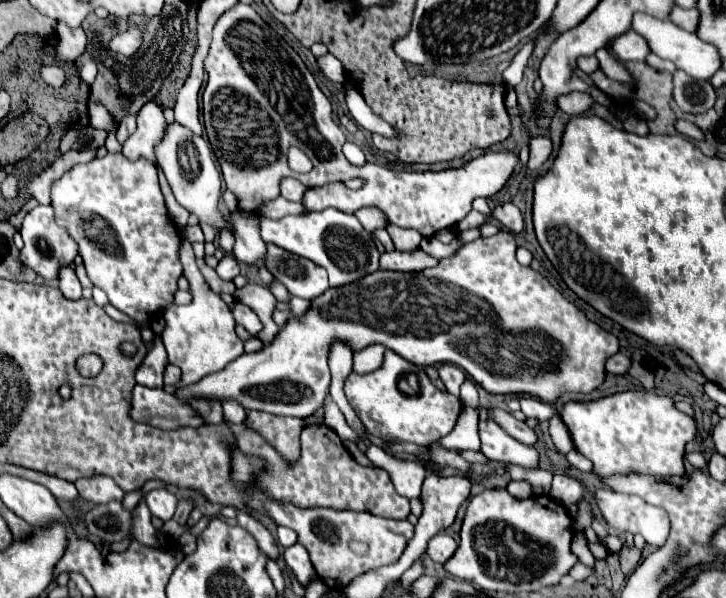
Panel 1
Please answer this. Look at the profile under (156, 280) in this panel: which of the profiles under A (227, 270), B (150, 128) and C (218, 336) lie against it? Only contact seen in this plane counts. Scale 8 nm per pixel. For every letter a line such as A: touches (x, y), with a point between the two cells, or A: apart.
A: apart
B: touches (138, 158)
C: touches (180, 258)

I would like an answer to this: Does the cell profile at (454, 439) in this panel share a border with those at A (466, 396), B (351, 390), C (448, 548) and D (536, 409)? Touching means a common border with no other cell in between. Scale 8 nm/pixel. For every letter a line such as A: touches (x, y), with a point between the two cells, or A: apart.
A: touches (471, 406)
B: touches (454, 425)
C: apart
D: apart

